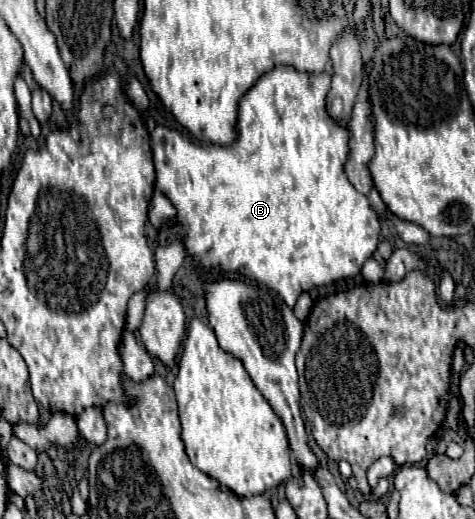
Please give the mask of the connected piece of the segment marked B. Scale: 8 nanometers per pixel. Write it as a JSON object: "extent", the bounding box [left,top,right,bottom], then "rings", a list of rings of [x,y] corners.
{"extent":[151,66,381,308],"rings":[[[277,66],[271,72],[263,74],[257,84],[241,98],[239,104],[239,140],[233,142],[231,146],[197,146],[193,142],[189,142],[181,132],[177,130],[169,130],[165,126],[157,126],[155,132],[151,134],[151,148],[153,148],[153,160],[157,166],[157,186],[161,188],[161,192],[173,202],[173,206],[177,208],[177,220],[179,226],[185,232],[185,246],[187,252],[193,256],[193,262],[203,264],[203,266],[219,266],[225,272],[243,272],[245,276],[269,286],[271,290],[275,290],[289,308],[295,306],[301,290],[307,292],[315,286],[323,286],[323,284],[331,284],[343,278],[353,278],[355,274],[361,272],[363,264],[367,258],[373,256],[377,244],[379,244],[379,234],[381,234],[381,222],[379,222],[379,214],[371,208],[371,202],[367,196],[359,194],[353,184],[349,182],[347,174],[345,174],[345,164],[349,160],[349,140],[351,140],[351,132],[347,126],[339,124],[337,118],[331,118],[327,114],[325,108],[325,98],[327,98],[327,88],[331,88],[331,72],[323,72],[319,76],[297,76],[293,68],[285,68],[285,66]]]}

